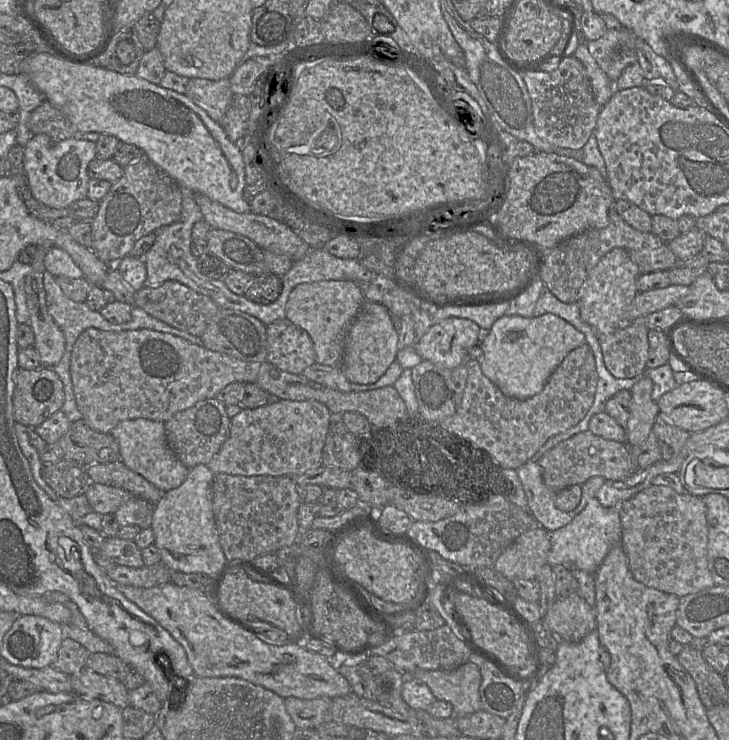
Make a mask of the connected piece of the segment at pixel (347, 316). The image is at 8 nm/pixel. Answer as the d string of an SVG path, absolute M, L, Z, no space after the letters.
M322 280L301 283L293 288L285 305L286 318L310 335L316 363L342 368L344 345L348 330L365 297L352 280Z

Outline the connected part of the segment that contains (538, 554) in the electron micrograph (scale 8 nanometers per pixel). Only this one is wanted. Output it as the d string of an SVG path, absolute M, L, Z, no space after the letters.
M541 526L534 527L522 533L503 553L494 564L494 569L508 579L536 579L540 569L547 563L551 550L550 532Z

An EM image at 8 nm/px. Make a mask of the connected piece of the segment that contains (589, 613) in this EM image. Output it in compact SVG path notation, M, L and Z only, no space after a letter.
M579 593L557 597L541 620L560 641L570 643L580 642L597 628L594 607Z

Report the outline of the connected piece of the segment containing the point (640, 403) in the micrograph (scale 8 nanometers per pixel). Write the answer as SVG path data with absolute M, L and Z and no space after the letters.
M643 377L630 391L630 418L626 424L626 443L629 446L642 444L652 431L659 407L651 397L653 382L649 377Z

